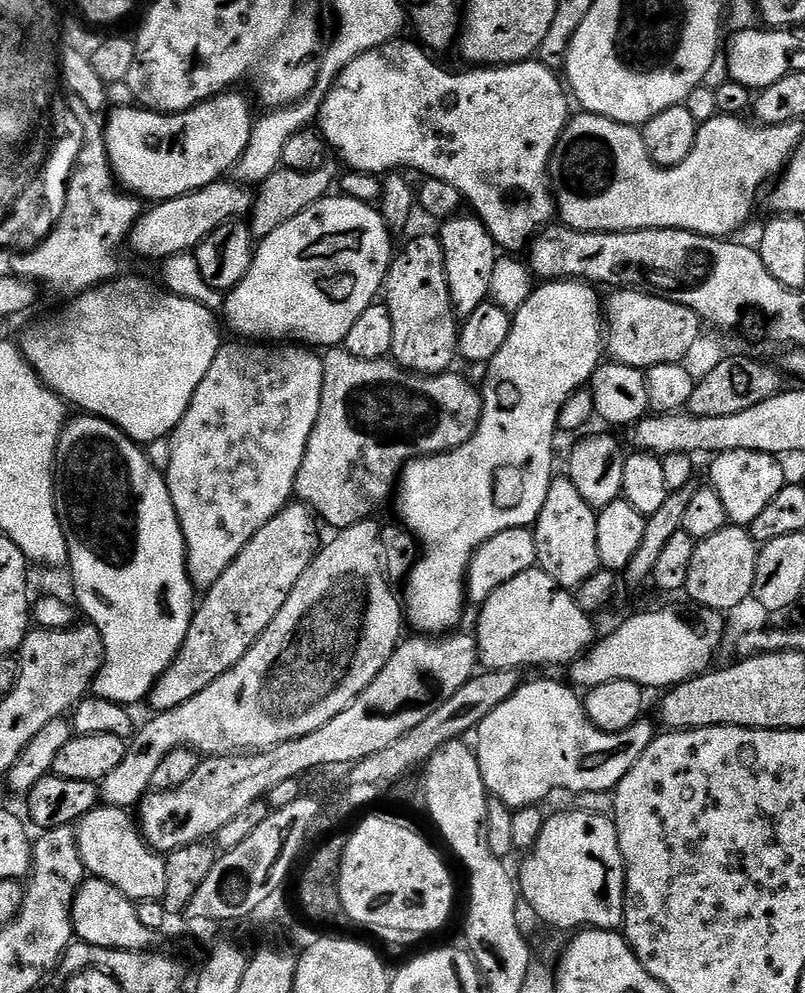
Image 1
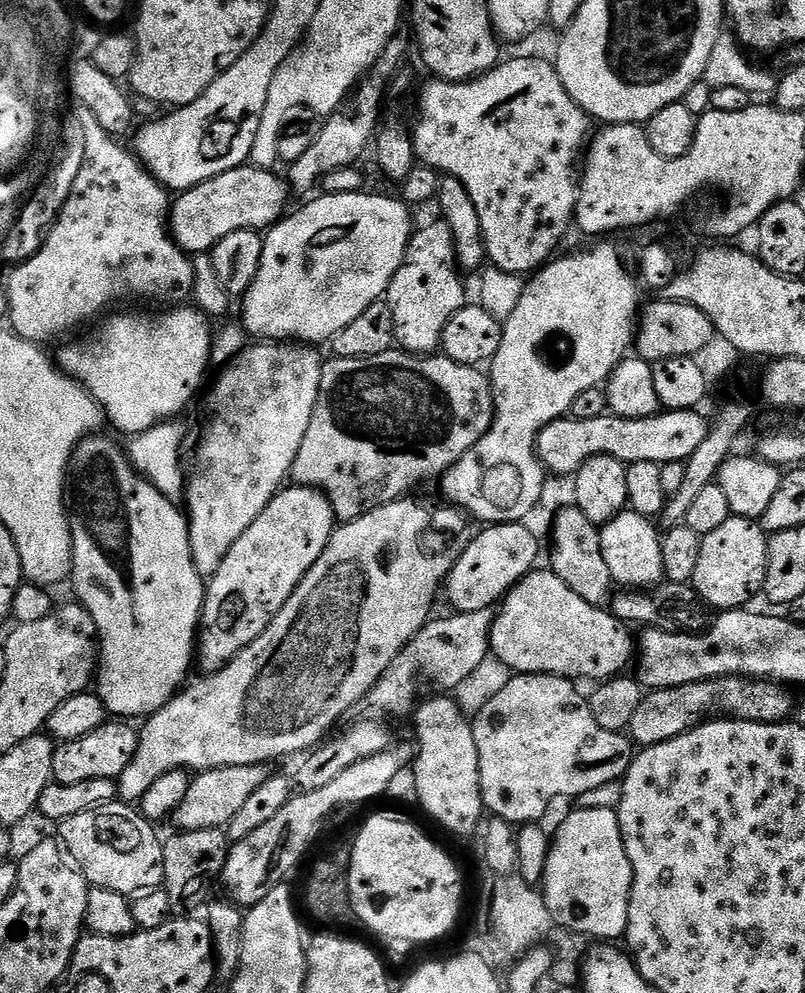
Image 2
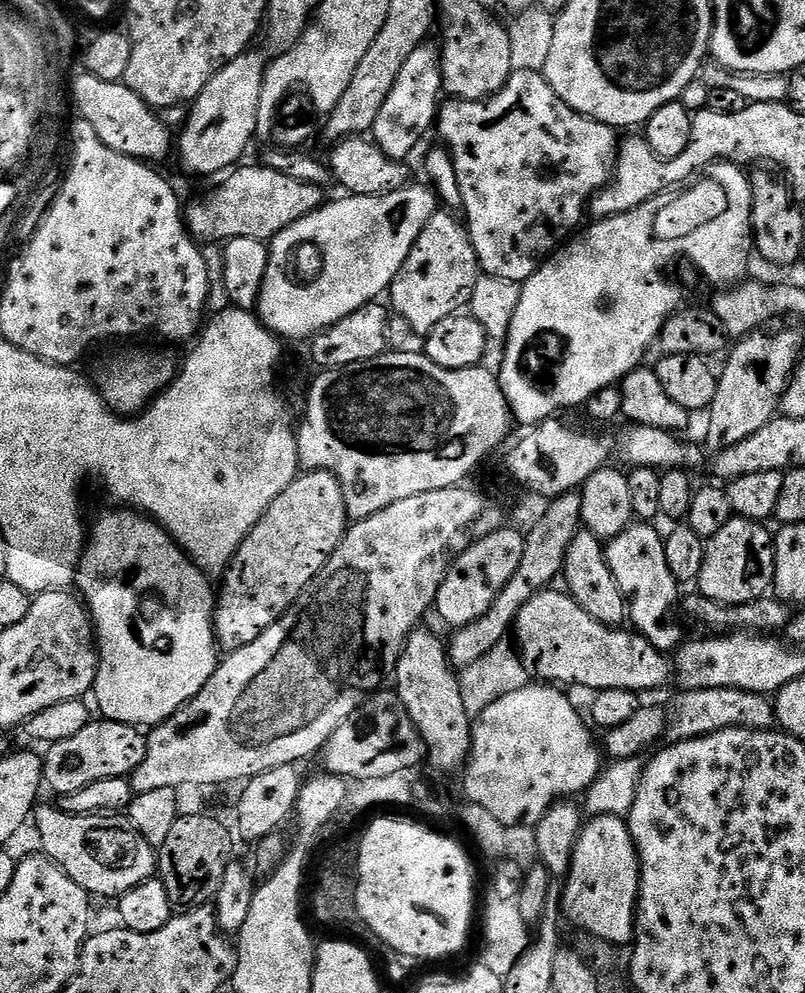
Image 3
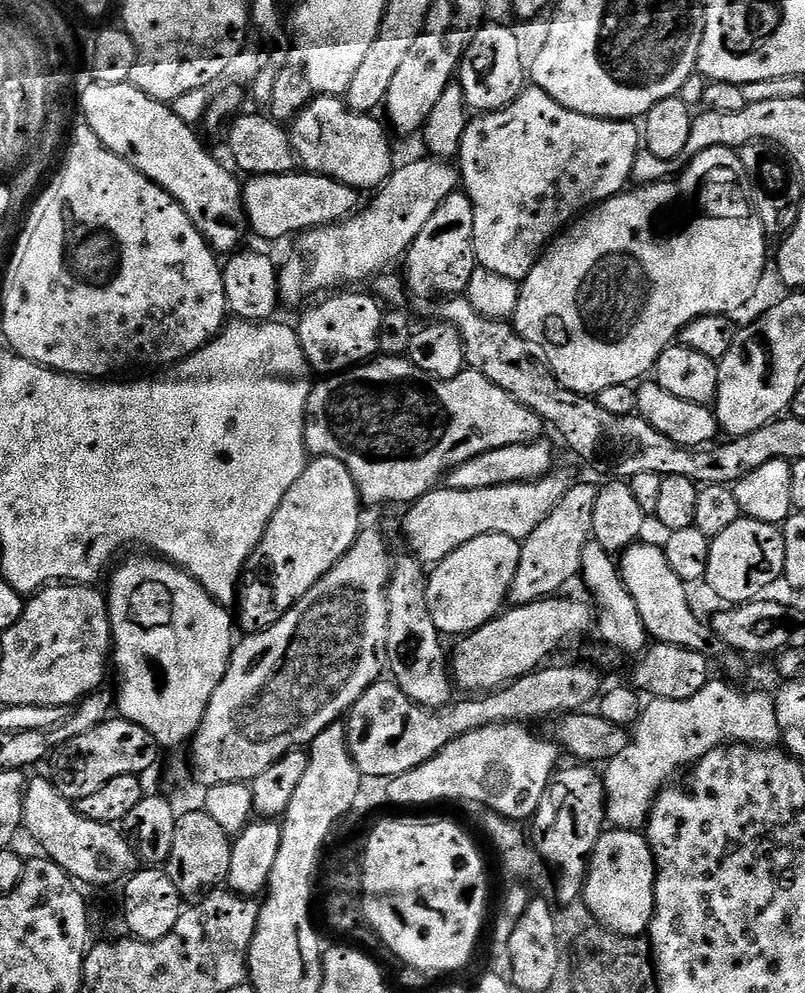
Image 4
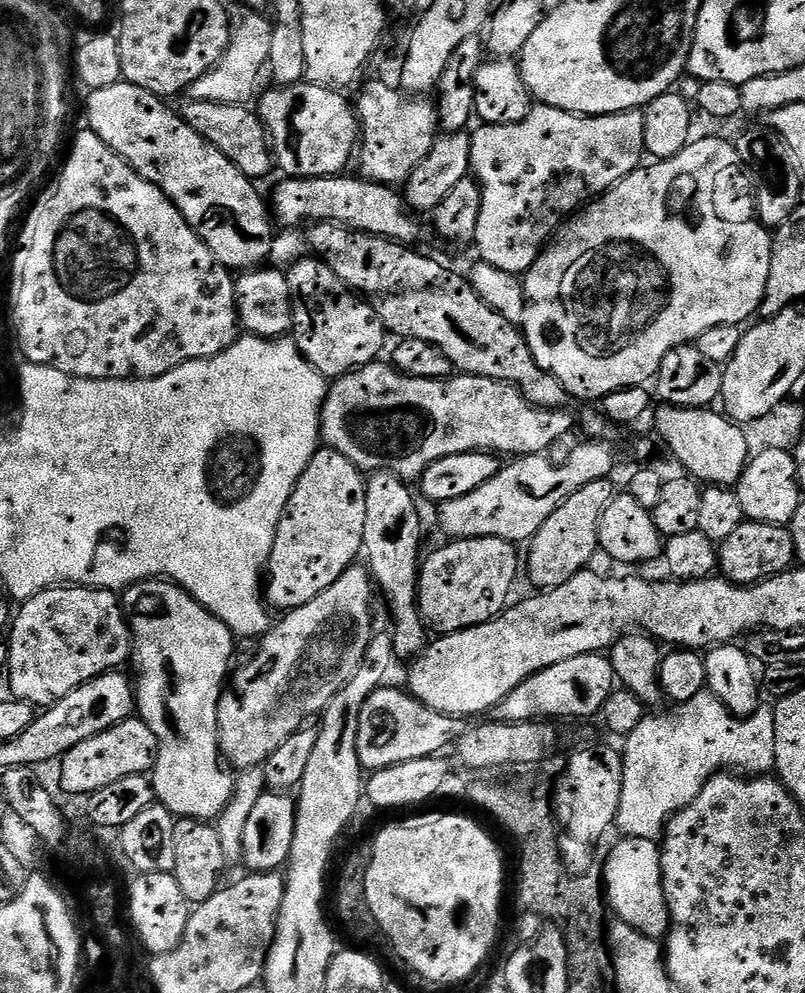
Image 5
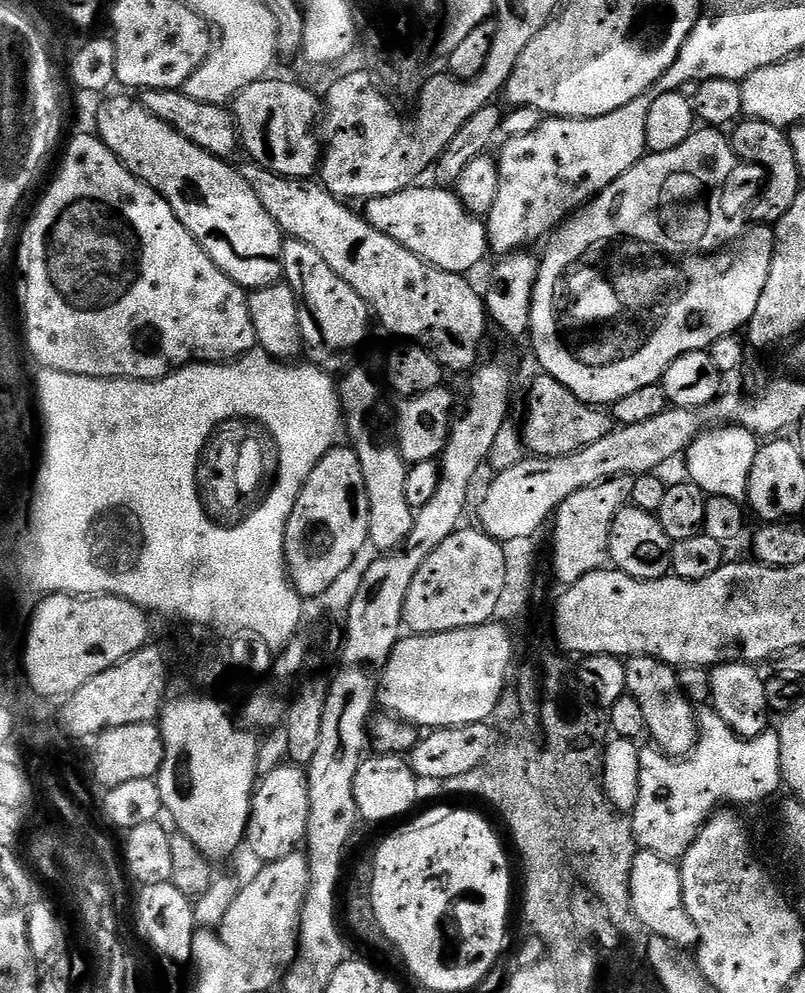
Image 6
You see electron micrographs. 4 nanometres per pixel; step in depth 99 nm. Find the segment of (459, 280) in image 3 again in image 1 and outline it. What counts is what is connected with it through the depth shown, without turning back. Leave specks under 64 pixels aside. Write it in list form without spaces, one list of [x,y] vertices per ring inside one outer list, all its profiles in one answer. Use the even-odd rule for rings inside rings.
[[[432,234],[432,236],[416,236],[404,249],[395,253],[392,265],[388,267],[388,278],[384,281],[383,291],[388,292],[386,303],[390,310],[390,322],[394,322],[394,342],[392,343],[392,351],[390,353],[391,359],[399,364],[401,368],[408,372],[418,372],[422,376],[437,376],[439,372],[447,372],[453,367],[452,359],[457,359],[458,356],[458,317],[450,302],[450,290],[446,282],[446,264],[444,262],[444,255],[442,254],[442,246],[440,245],[439,235]]]

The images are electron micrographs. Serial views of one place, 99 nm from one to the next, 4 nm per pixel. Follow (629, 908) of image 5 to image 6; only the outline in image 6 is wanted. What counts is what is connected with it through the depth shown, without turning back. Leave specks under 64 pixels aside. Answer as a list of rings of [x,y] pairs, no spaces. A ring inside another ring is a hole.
[[[637,851],[630,874],[630,894],[632,909],[654,936],[666,938],[685,950],[695,949],[698,932],[694,922],[690,922],[682,902],[682,882],[679,867],[673,861],[662,858],[653,852]]]

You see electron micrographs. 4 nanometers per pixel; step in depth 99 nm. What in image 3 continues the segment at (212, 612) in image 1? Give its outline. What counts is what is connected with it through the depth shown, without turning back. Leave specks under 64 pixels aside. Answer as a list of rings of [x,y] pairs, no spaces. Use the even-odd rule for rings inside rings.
[[[305,471],[303,474],[297,475],[296,480],[290,482],[290,486],[286,486],[286,490],[282,490],[282,494],[278,494],[278,498],[274,498],[274,502],[270,502],[266,514],[254,526],[254,530],[250,530],[250,534],[244,539],[242,546],[234,554],[231,562],[228,563],[227,572],[223,573],[222,581],[224,580],[224,585],[221,588],[219,585],[218,595],[216,596],[216,612],[212,616],[212,624],[216,627],[217,645],[225,653],[242,650],[242,646],[250,646],[250,642],[254,642],[254,638],[258,638],[273,622],[285,616],[288,612],[288,607],[304,593],[306,586],[310,586],[310,582],[320,573],[322,566],[326,566],[326,562],[332,557],[334,550],[342,542],[344,533],[348,531],[349,527],[350,521],[348,511],[346,510],[346,498],[342,498],[342,486],[338,482],[338,478],[334,478],[334,474],[330,474],[329,472]]]

